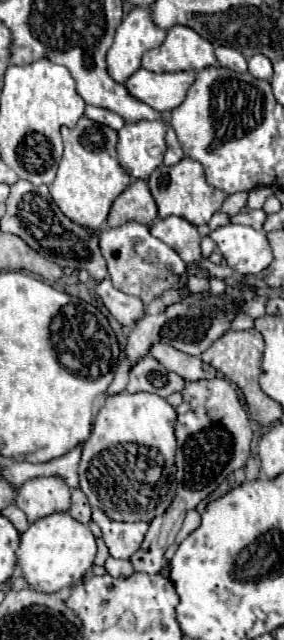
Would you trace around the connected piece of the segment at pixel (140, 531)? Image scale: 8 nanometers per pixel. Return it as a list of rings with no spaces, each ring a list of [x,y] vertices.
[[[93,509],[93,521],[103,531],[103,541],[115,559],[129,559],[143,543],[147,523],[117,523],[109,519],[101,509]]]

